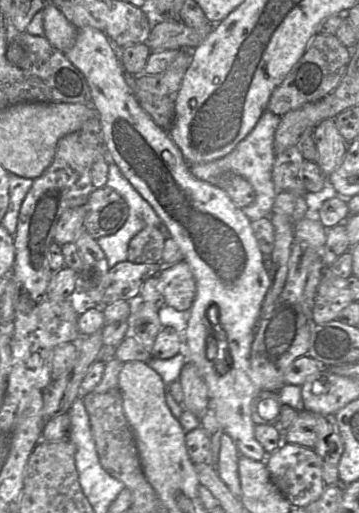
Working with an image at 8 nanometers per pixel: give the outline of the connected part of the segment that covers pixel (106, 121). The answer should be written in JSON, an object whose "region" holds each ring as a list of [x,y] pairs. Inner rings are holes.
{"region":[[[89,26],[78,29],[75,44],[64,54],[81,71],[88,83],[91,91],[91,105],[95,114],[100,118],[104,148],[110,162],[119,167],[122,174],[166,225],[169,235],[180,247],[183,259],[188,263],[193,273],[196,282],[196,296],[188,311],[183,352],[187,361],[197,367],[207,385],[208,407],[214,411],[223,431],[231,437],[242,456],[264,462],[269,454],[255,438],[256,424],[254,424],[251,415],[251,403],[261,390],[251,378],[250,352],[261,307],[271,286],[271,278],[264,267],[264,254],[254,235],[252,221],[244,214],[242,208],[235,205],[222,188],[194,176],[190,164],[171,139],[168,131],[158,126],[141,107],[134,95],[130,78],[121,65],[118,50],[102,31]],[[211,306],[217,307],[218,323],[226,333],[231,359],[232,371],[223,378],[214,375],[213,362],[206,358],[206,338],[210,331],[207,312]]]}

